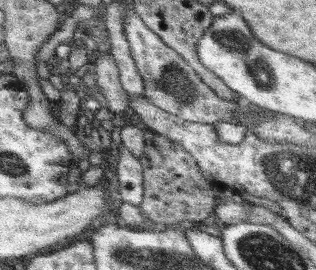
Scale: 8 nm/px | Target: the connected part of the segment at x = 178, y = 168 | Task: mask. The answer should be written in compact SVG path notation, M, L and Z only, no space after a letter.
M141 125L144 130L144 146L139 156L143 168L143 200L139 205L142 215L152 220L158 228L178 227L190 223L204 223L213 217L218 205L212 185L199 171L196 159L182 146L174 146L172 140Z

